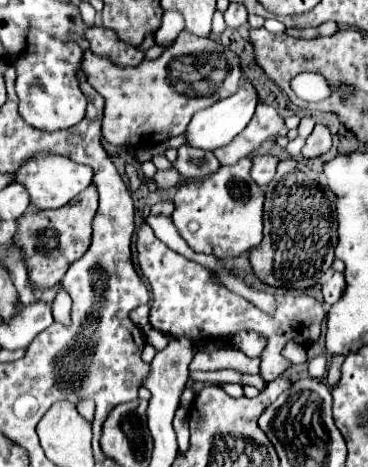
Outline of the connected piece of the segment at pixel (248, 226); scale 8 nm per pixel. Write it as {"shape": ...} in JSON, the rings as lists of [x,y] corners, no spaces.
{"shape":[[[241,159],[237,165],[221,167],[209,177],[189,179],[179,185],[171,219],[195,253],[213,253],[219,259],[237,259],[261,243],[265,195],[251,179],[249,171],[251,159]]]}

